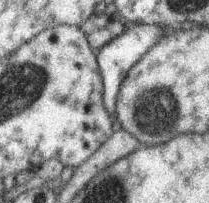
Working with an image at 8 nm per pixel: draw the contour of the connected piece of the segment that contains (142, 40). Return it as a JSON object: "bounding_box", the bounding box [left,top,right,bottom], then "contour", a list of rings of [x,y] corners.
{"bounding_box":[96,24,165,113],"contour":[[[132,24],[124,30],[123,34],[120,34],[115,40],[101,48],[99,52],[96,52],[96,59],[104,80],[104,103],[110,113],[116,113],[120,88],[123,86],[124,80],[128,78],[129,71],[148,54],[148,51],[151,51],[153,47],[164,40],[164,33],[165,28],[160,24]]]}

